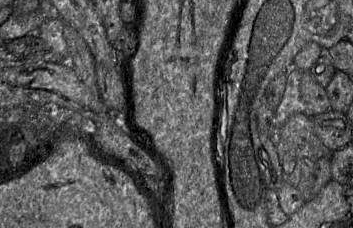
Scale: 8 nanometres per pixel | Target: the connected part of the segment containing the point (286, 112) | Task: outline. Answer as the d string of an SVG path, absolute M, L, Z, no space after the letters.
M294 67L287 72L285 90L273 116L273 125L276 132L292 115L305 112L305 103L300 92L302 74L303 71Z

